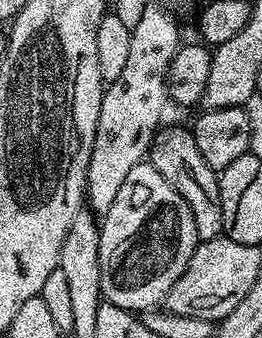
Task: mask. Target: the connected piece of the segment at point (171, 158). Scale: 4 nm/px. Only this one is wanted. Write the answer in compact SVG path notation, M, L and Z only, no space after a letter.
M161 125L152 138L152 148L148 151L147 161L162 176L166 176L166 184L186 200L186 208L190 208L190 216L194 216L194 228L200 242L209 242L221 237L224 233L222 224L222 196L217 171L206 164L202 152L198 152L198 144L194 144L191 129L185 126Z

